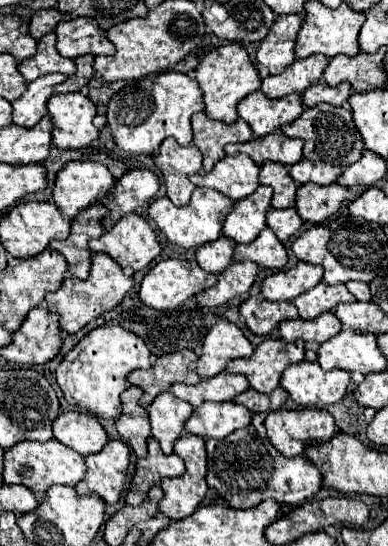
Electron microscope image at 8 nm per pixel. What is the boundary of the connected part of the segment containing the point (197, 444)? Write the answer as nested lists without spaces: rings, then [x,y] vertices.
[[[182,434],[176,444],[174,444],[174,454],[178,454],[184,464],[186,464],[186,472],[178,478],[164,478],[162,480],[162,490],[164,490],[164,498],[160,500],[160,512],[164,512],[170,520],[182,520],[190,514],[194,514],[194,510],[200,506],[200,502],[204,500],[206,492],[208,492],[208,484],[206,484],[206,444],[204,438],[198,438],[194,434]]]

